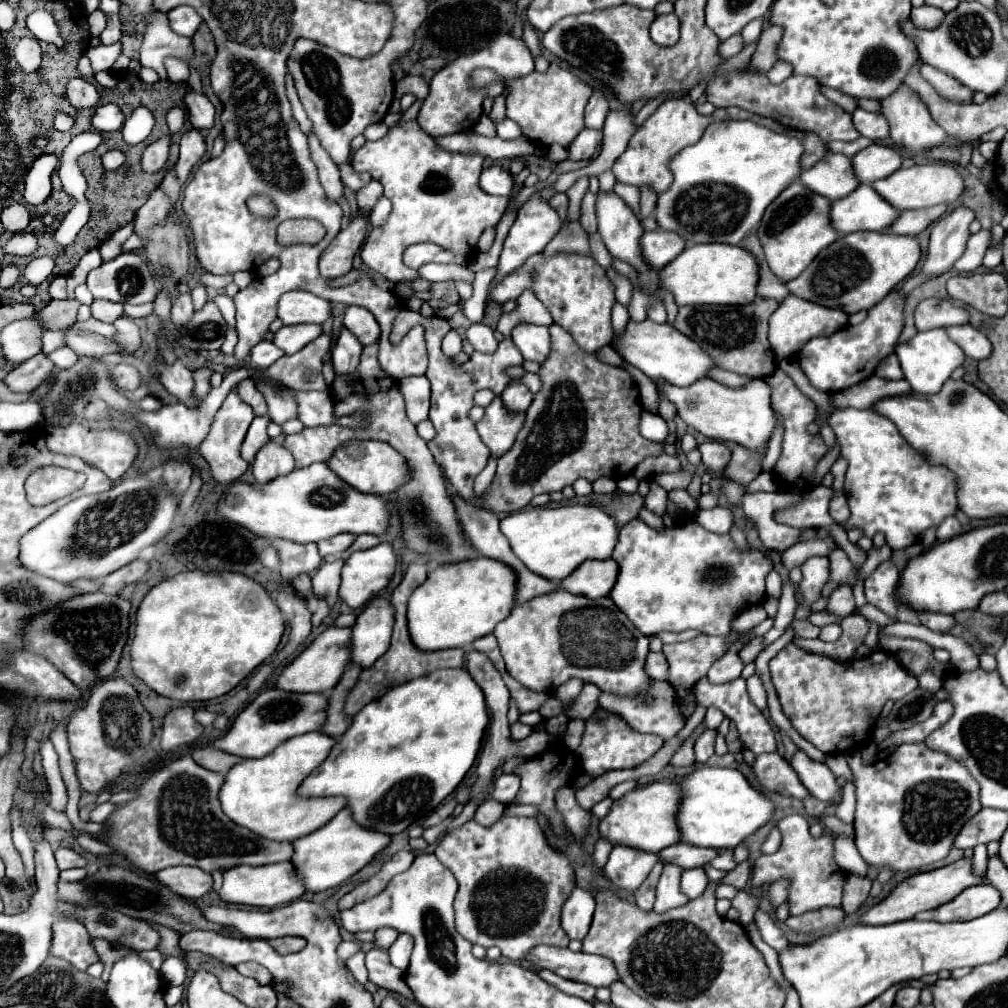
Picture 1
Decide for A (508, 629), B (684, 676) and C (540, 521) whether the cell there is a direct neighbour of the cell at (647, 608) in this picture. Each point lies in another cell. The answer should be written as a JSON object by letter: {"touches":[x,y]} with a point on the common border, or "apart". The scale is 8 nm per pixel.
{"A":{"touches":[628,617]},"B":{"touches":[715,635]},"C":{"touches":[616,542]}}

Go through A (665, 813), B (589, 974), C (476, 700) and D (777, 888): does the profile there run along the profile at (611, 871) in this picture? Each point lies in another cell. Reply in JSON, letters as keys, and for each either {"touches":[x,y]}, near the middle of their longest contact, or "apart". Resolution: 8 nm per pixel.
{"A":{"touches":[636,847]},"B":"apart","C":"apart","D":"apart"}

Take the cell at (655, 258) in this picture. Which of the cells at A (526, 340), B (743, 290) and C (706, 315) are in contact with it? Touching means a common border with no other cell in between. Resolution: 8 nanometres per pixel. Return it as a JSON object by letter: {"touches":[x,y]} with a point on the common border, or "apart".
{"A":"apart","B":{"touches":[672,259]},"C":"apart"}

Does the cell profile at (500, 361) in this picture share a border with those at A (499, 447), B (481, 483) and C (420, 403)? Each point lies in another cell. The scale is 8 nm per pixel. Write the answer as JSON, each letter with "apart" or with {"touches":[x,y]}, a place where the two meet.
{"A":{"touches":[482,441]},"B":{"touches":[477,476]},"C":{"touches":[429,394]}}

